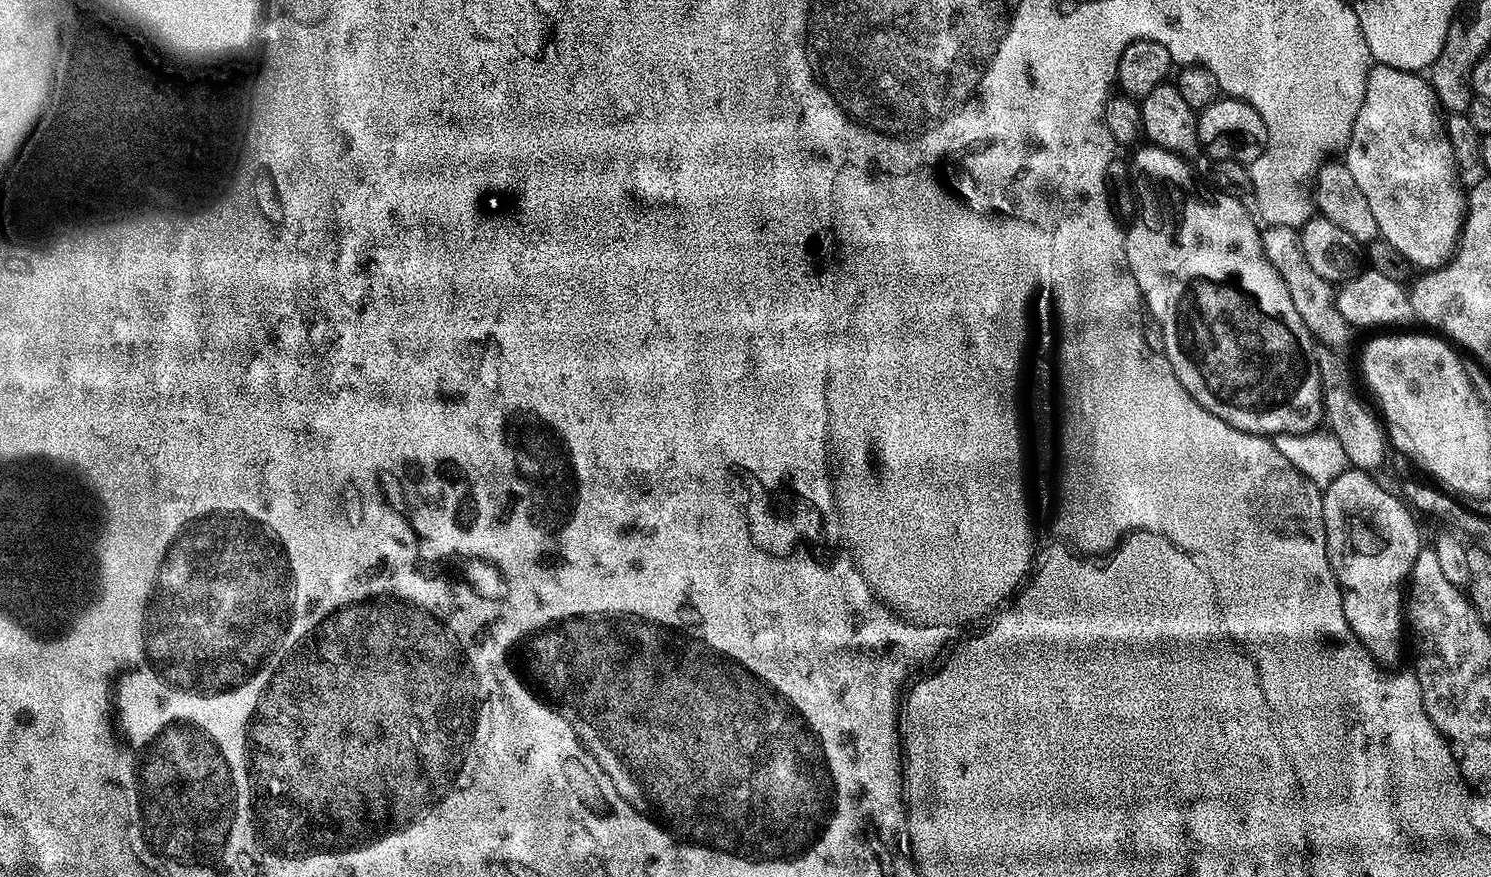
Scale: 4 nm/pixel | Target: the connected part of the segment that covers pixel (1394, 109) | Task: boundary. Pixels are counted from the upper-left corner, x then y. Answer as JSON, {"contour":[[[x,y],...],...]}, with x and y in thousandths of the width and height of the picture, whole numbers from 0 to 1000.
{"contour":[[[923,73],[918,82],[913,125],[911,125],[911,135],[908,135],[905,162],[900,174],[900,185],[905,194],[908,208],[913,212],[913,222],[924,252],[926,269],[952,308],[966,306],[974,295],[983,245],[983,214],[979,211],[977,173],[968,147],[968,135],[963,105],[953,83]]]}

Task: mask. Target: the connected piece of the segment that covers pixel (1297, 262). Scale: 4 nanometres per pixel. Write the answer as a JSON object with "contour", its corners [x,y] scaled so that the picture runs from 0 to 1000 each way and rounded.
{"contour":[[[852,255],[846,263],[845,275],[848,293],[852,299],[852,303],[854,303],[854,308],[857,308],[860,322],[863,322],[863,331],[865,331],[865,340],[868,343],[868,353],[871,353],[871,363],[876,367],[881,388],[890,397],[901,398],[901,392],[908,382],[908,375],[897,353],[894,325],[884,317],[884,312],[881,312],[881,307],[879,304],[879,299],[876,299],[871,263],[865,258]]]}

